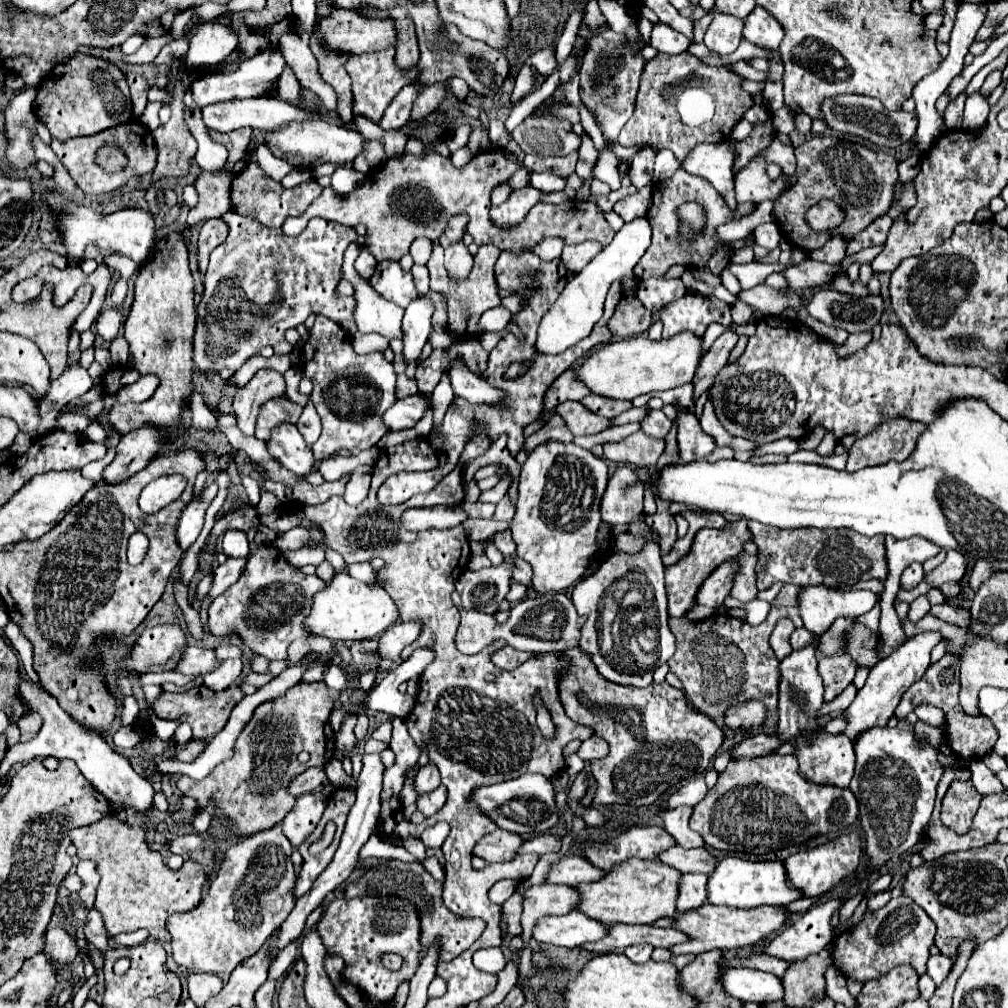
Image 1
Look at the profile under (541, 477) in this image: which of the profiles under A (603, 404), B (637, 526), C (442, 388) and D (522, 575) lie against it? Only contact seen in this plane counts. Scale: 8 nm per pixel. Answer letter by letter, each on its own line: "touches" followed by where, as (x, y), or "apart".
A: apart
B: touches (600, 500)
C: apart
D: touches (531, 568)

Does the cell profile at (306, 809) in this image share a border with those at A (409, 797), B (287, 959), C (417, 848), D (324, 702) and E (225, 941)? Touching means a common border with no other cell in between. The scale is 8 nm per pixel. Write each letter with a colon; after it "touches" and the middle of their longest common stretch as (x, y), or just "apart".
A: apart
B: apart
C: apart
D: touches (289, 811)
E: touches (286, 836)

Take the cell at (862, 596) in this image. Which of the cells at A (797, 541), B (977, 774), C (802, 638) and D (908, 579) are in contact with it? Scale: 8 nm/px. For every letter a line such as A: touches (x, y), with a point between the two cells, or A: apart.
A: touches (819, 585)
B: apart
C: touches (810, 631)
D: apart

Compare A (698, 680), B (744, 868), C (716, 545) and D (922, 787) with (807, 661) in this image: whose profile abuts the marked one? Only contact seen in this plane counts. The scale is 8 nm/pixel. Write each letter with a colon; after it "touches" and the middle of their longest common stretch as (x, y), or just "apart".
A: touches (777, 693)
B: apart
C: apart
D: touches (855, 764)

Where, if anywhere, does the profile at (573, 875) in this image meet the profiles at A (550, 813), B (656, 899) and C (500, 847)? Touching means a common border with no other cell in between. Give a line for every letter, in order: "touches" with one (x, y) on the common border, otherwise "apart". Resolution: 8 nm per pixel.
A: apart
B: touches (593, 881)
C: apart

